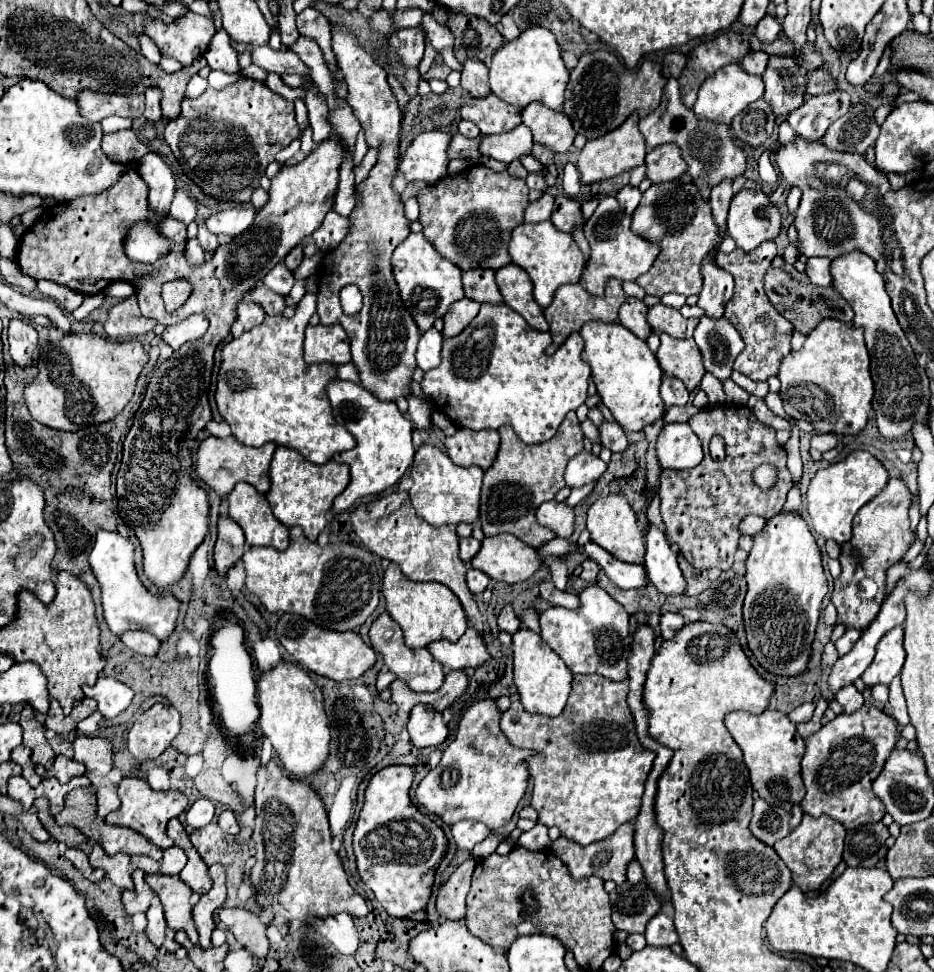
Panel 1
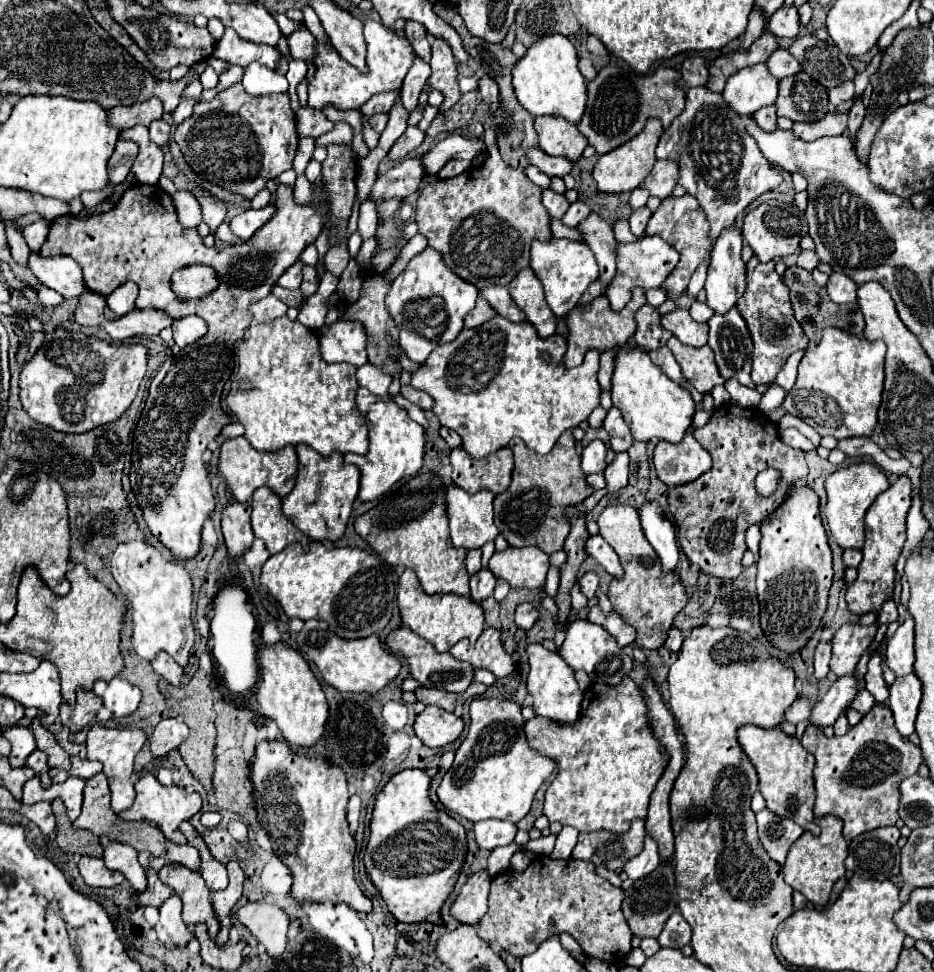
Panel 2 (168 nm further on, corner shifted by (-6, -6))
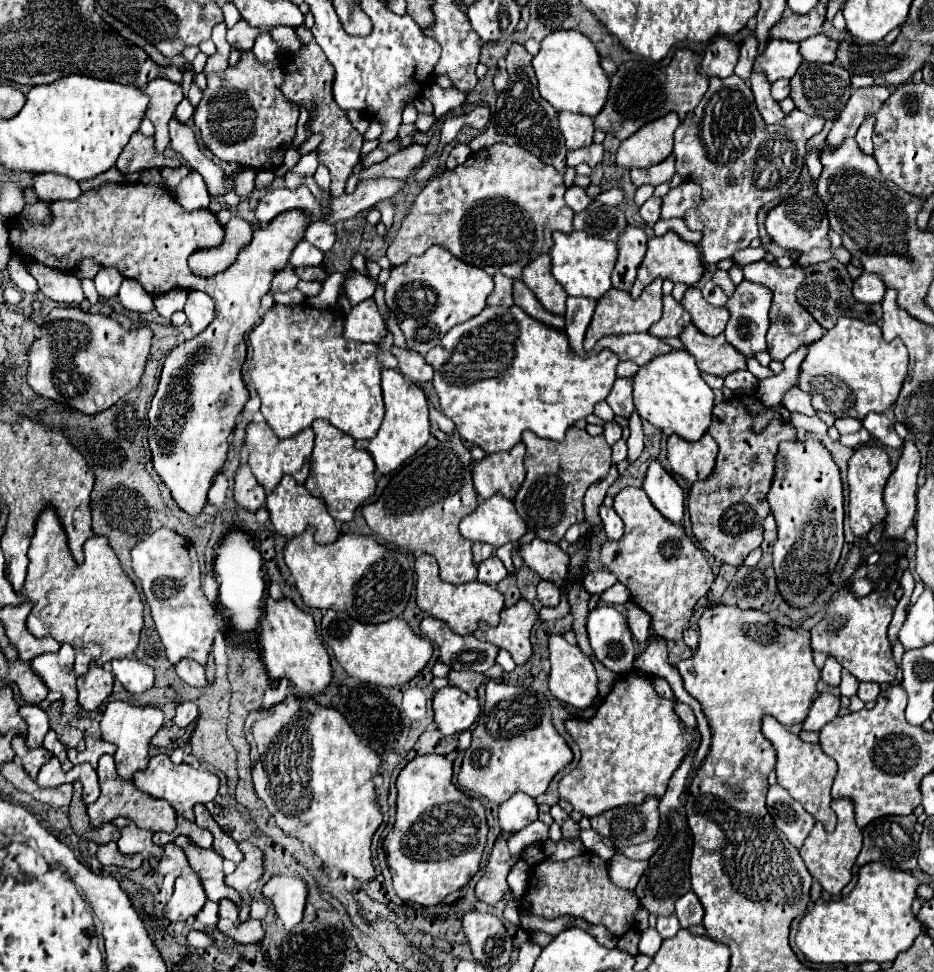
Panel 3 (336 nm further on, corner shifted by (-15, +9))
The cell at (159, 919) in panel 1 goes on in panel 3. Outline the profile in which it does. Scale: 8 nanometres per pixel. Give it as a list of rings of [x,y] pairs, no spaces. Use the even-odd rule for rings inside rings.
[[[195,872],[183,874],[175,880],[175,892],[165,906],[165,914],[171,922],[185,922],[189,916],[195,916],[203,908],[205,900],[207,896],[199,876],[195,876]]]

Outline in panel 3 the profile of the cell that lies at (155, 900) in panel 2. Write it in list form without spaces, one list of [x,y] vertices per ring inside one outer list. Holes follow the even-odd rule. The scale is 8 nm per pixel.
[[[171,842],[171,844],[165,844],[163,850],[165,850],[165,858],[167,858],[169,864],[171,864],[171,872],[173,872],[175,876],[179,876],[181,870],[187,866],[187,858],[185,858],[183,850],[181,850],[179,846],[175,846],[173,842]]]

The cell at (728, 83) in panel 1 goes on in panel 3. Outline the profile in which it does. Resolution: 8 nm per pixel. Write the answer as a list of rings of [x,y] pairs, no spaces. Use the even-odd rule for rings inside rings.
[[[771,40],[765,48],[765,54],[755,60],[755,70],[765,72],[769,82],[775,82],[779,78],[793,78],[801,62],[803,56],[797,42]]]

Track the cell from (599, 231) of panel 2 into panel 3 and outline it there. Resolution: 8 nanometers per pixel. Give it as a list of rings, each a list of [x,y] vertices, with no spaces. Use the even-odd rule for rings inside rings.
[[[627,226],[627,232],[623,232],[623,238],[617,240],[619,246],[619,258],[613,270],[613,288],[617,290],[631,290],[639,264],[645,258],[647,252],[647,234],[641,228]]]

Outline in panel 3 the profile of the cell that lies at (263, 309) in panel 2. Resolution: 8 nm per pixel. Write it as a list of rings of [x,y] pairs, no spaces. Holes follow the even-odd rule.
[[[287,264],[281,272],[275,274],[273,278],[273,284],[271,284],[271,294],[277,294],[277,292],[289,292],[297,286],[299,282],[299,276],[295,274],[295,268],[291,264]]]

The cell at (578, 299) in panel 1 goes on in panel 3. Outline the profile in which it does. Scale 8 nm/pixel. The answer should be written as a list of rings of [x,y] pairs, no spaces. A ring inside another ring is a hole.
[[[655,280],[651,286],[647,286],[643,290],[643,296],[633,300],[629,292],[623,292],[623,290],[611,290],[607,292],[607,296],[603,296],[603,300],[597,302],[597,308],[595,308],[595,314],[593,314],[593,320],[589,324],[589,330],[585,334],[585,350],[593,350],[593,346],[603,338],[603,336],[609,336],[609,334],[633,334],[633,332],[647,332],[655,322],[661,320],[661,310],[663,310],[663,292],[661,292],[661,284],[663,280]]]

